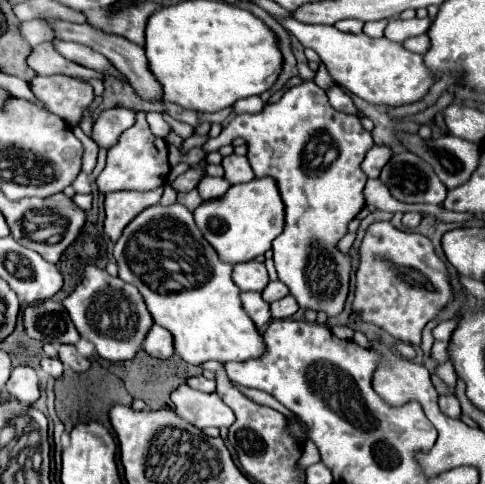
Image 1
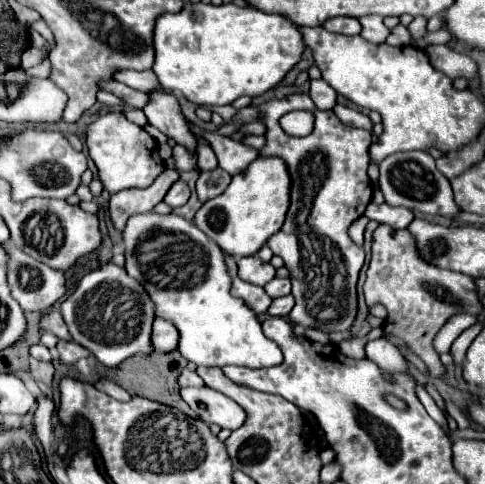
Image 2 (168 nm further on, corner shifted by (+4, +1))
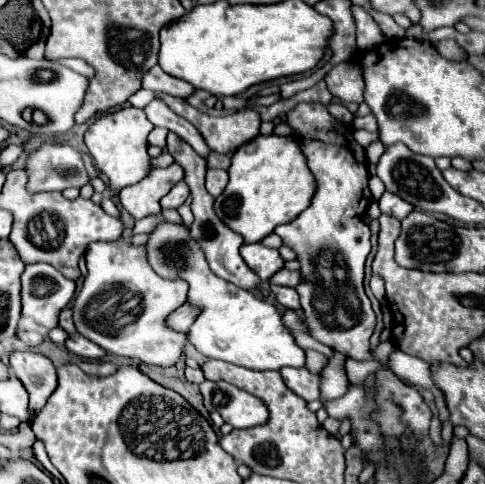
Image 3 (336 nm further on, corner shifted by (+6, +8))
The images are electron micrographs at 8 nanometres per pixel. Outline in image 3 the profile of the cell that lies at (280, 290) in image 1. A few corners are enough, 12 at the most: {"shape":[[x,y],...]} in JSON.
{"shape":[[288,268],[276,272],[270,282],[282,286],[296,286],[300,282],[300,272]]}

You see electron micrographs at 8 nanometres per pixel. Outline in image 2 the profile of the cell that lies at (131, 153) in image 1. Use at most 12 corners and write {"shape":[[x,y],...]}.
{"shape":[[106,113],[88,127],[108,193],[150,187],[164,171],[144,127]]}

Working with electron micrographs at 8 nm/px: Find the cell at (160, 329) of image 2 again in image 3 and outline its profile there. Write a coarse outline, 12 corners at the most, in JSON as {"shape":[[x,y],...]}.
{"shape":[[184,304],[170,318],[170,328],[188,332],[198,308]]}

